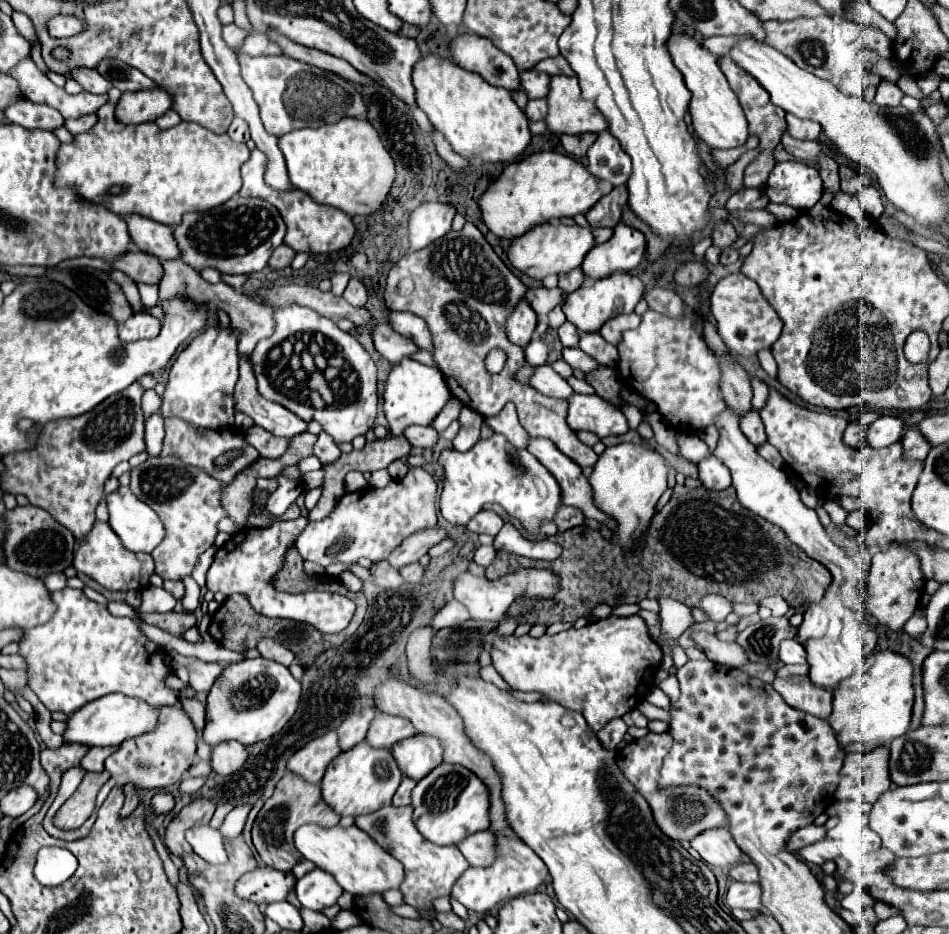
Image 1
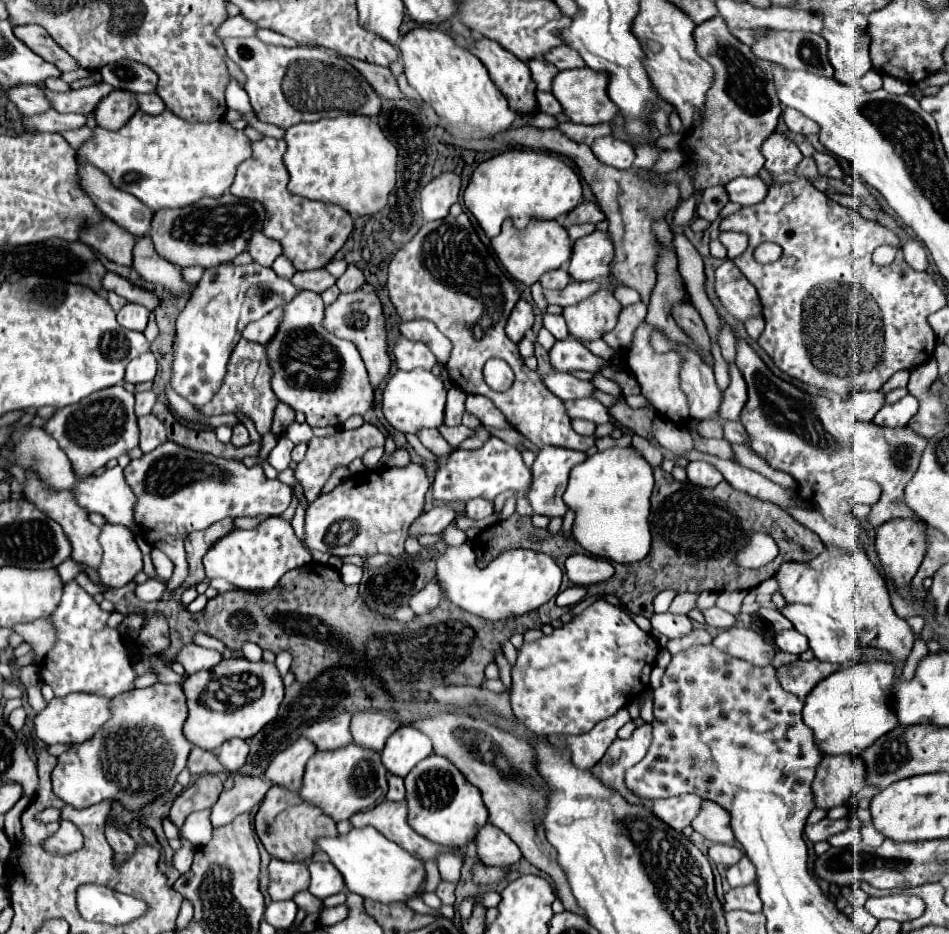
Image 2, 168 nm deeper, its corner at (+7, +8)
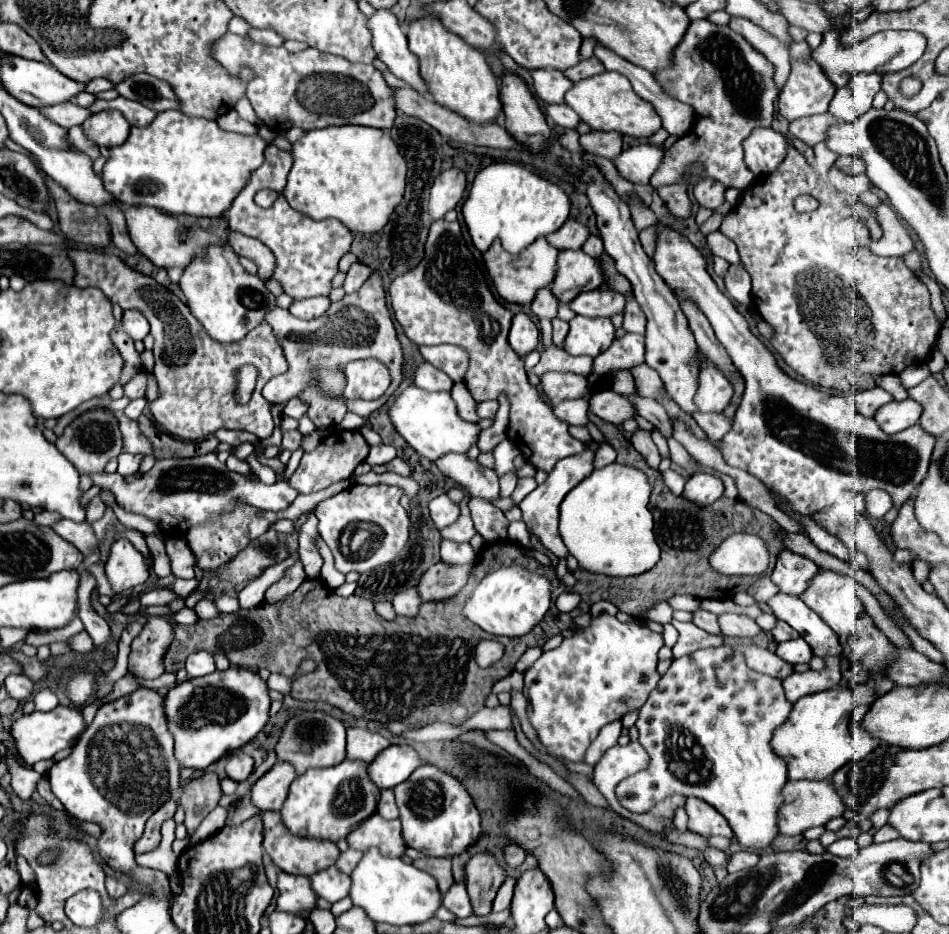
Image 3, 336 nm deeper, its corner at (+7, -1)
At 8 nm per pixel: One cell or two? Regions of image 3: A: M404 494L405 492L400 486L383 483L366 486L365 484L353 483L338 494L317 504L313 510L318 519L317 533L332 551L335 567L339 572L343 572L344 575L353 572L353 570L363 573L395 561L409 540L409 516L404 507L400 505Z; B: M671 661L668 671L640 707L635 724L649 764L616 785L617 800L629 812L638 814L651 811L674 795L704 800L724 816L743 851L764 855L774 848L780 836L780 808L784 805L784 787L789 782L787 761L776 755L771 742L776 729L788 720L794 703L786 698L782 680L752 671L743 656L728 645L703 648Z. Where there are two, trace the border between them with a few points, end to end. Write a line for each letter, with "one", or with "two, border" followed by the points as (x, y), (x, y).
A: one
B: one

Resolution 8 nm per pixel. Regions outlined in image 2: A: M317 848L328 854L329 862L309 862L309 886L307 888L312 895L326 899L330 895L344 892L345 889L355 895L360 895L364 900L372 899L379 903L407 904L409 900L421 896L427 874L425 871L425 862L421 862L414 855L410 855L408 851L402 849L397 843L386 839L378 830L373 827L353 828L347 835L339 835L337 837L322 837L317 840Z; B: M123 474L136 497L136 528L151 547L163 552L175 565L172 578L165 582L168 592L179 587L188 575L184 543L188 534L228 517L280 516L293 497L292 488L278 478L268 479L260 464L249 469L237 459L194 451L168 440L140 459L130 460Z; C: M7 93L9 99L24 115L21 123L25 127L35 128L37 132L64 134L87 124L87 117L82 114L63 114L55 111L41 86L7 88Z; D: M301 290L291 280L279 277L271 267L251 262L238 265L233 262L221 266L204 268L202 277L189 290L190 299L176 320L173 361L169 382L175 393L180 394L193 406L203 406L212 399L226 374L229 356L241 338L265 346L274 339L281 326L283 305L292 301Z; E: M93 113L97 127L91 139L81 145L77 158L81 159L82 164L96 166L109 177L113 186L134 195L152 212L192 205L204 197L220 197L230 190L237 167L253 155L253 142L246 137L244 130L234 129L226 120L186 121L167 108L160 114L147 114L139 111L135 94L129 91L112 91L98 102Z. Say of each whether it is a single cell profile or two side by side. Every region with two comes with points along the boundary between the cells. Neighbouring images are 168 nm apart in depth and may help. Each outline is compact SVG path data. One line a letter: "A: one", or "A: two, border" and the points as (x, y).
A: two, border (329, 862), (341, 874), (345, 888)
B: one
C: two, border (51, 109), (32, 116), (24, 116)
D: two, border (282, 306), (276, 306), (259, 319), (251, 322), (241, 332), (242, 337)
E: two, border (138, 111), (116, 130), (106, 129), (102, 126), (97, 127)

